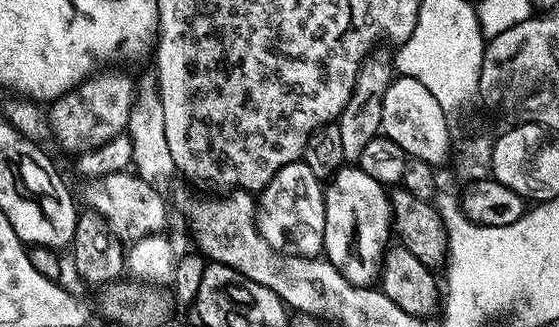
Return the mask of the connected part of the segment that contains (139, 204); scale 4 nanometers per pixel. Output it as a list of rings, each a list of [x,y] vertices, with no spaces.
[[[132,171],[107,173],[105,176],[86,179],[81,188],[84,207],[105,219],[105,225],[118,241],[134,242],[145,236],[160,233],[165,224],[165,200],[158,189]]]

